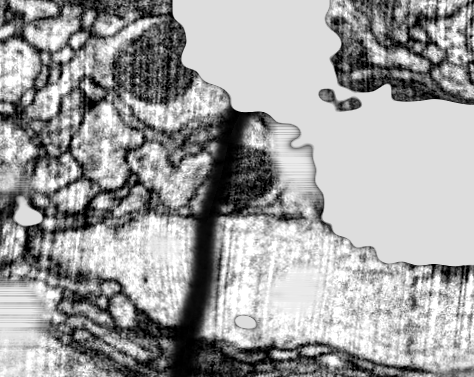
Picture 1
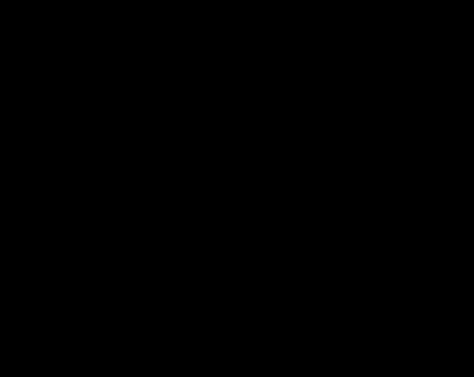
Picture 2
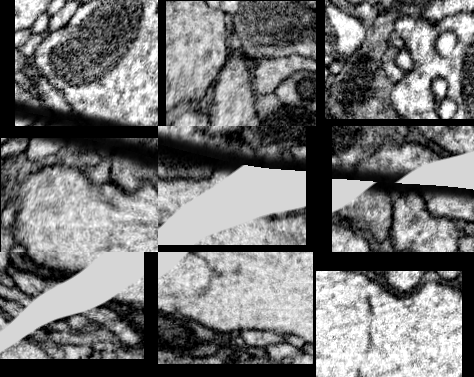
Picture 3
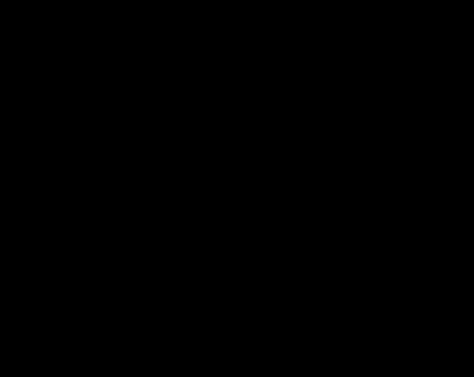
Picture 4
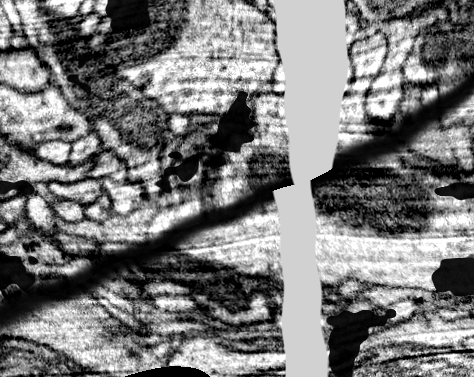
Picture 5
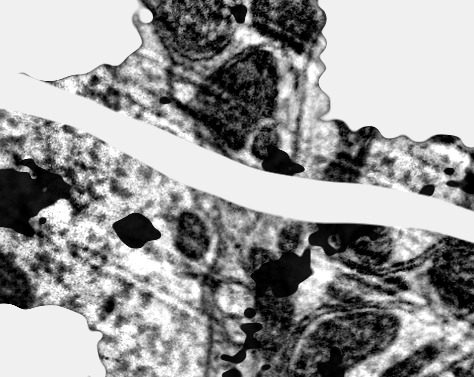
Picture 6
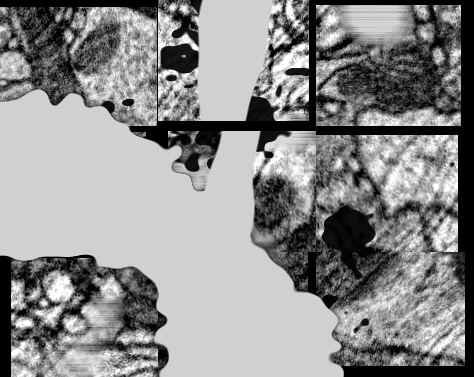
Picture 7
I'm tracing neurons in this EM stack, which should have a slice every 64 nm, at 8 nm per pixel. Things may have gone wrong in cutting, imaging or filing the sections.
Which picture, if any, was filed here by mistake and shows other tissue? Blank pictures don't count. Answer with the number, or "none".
6

